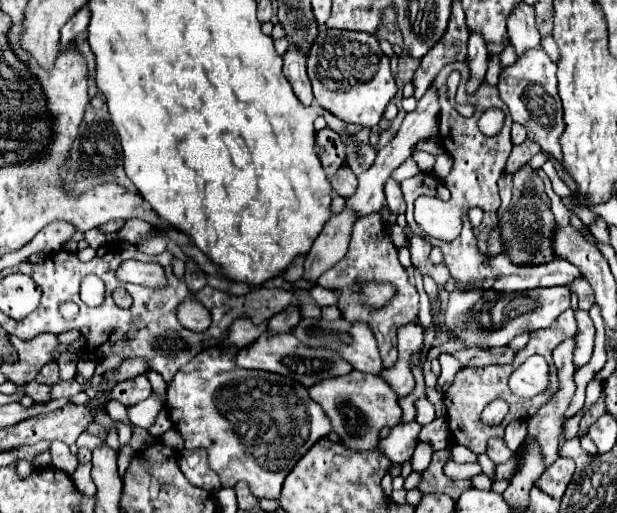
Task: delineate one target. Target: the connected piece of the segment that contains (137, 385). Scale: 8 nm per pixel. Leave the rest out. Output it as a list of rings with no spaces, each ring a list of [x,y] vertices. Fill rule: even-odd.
[[[136,376],[136,378],[130,378],[130,380],[124,380],[124,382],[118,382],[112,390],[112,394],[106,398],[106,400],[90,400],[88,404],[90,406],[106,406],[106,402],[110,398],[116,398],[120,400],[124,406],[132,406],[144,398],[148,398],[152,392],[152,386],[148,382],[148,378],[144,376]]]

